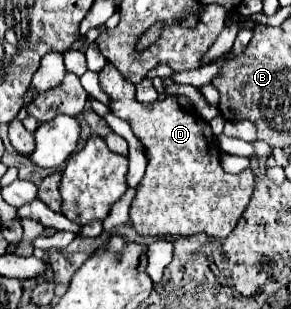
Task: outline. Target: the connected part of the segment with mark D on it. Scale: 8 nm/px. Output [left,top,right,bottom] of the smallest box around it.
[99,63,255,237]

